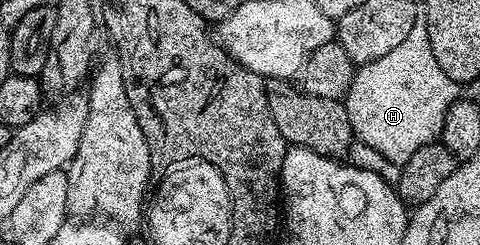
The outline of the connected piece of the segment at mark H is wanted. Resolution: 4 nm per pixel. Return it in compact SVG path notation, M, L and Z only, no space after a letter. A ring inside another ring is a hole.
M417 18L406 39L394 46L390 54L382 54L369 64L361 64L353 71L348 92L342 98L346 114L350 118L353 137L365 144L365 149L376 152L389 165L405 164L410 154L415 154L421 146L435 144L440 139L440 131L446 118L446 110L461 95L461 85L456 84L438 66L434 59L434 50L430 50L428 24Z

